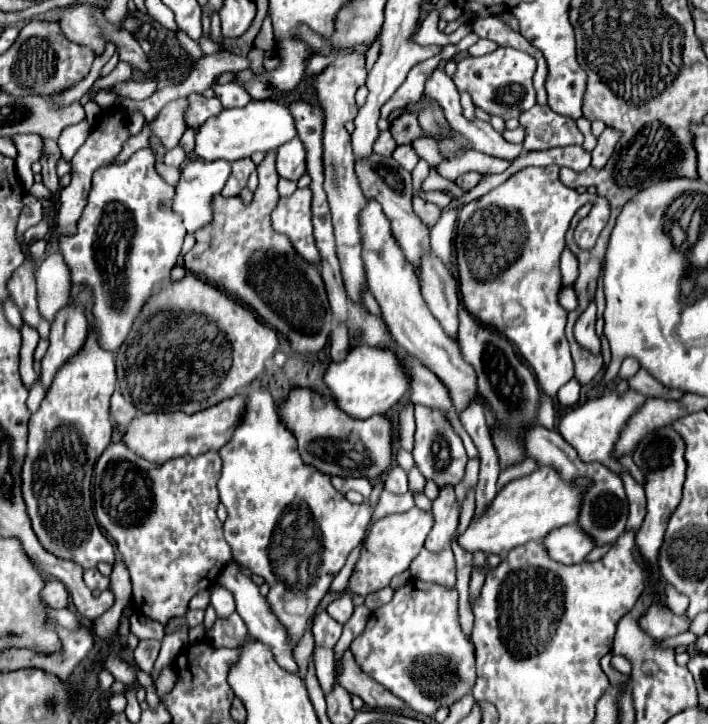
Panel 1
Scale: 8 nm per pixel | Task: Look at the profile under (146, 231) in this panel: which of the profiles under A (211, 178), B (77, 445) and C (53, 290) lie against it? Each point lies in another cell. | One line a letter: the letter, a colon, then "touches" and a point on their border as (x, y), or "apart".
A: touches (176, 213)
B: touches (100, 343)
C: touches (66, 264)

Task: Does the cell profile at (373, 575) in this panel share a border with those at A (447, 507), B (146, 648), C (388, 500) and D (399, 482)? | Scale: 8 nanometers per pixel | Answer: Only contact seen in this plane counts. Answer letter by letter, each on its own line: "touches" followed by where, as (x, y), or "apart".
A: touches (431, 528)
B: apart
C: touches (393, 513)
D: apart

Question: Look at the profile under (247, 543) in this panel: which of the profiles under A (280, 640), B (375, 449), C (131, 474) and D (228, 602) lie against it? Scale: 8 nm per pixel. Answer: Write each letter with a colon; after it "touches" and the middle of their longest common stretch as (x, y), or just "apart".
A: touches (280, 621)
B: touches (297, 448)
C: touches (220, 476)
D: apart

